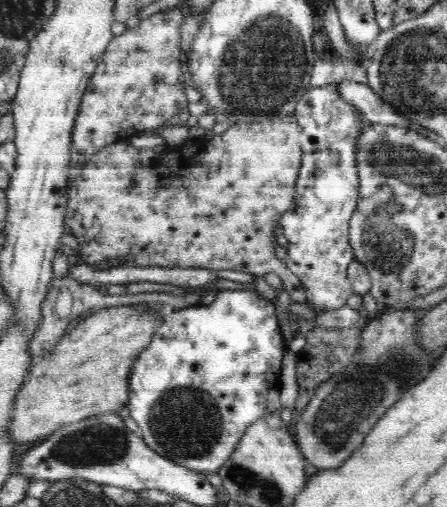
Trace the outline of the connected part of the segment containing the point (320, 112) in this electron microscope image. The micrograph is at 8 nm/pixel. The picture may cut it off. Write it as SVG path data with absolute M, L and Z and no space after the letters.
M331 83L326 87L309 89L296 105L294 112L300 132L313 136L315 140L303 140L302 162L296 180L295 204L283 214L279 214L279 224L283 236L289 240L285 265L305 287L306 304L316 312L335 310L347 305L347 298L353 294L347 278L347 267L355 261L355 255L349 242L349 222L359 200L359 175L355 152L360 135L364 130L361 111L339 95L339 85Z

